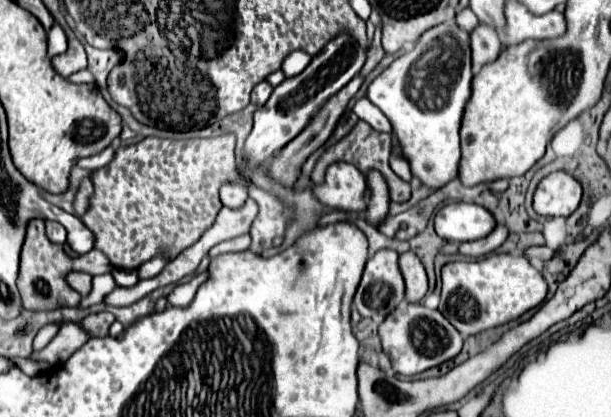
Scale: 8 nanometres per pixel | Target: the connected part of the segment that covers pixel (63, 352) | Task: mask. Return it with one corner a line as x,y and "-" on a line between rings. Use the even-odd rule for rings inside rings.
63,323
55,343
49,343
45,349
41,351
33,351
33,357
29,357
31,361
45,361
51,367
59,367
63,365
81,345
85,345
91,337
85,335
85,331
77,325
77,323

